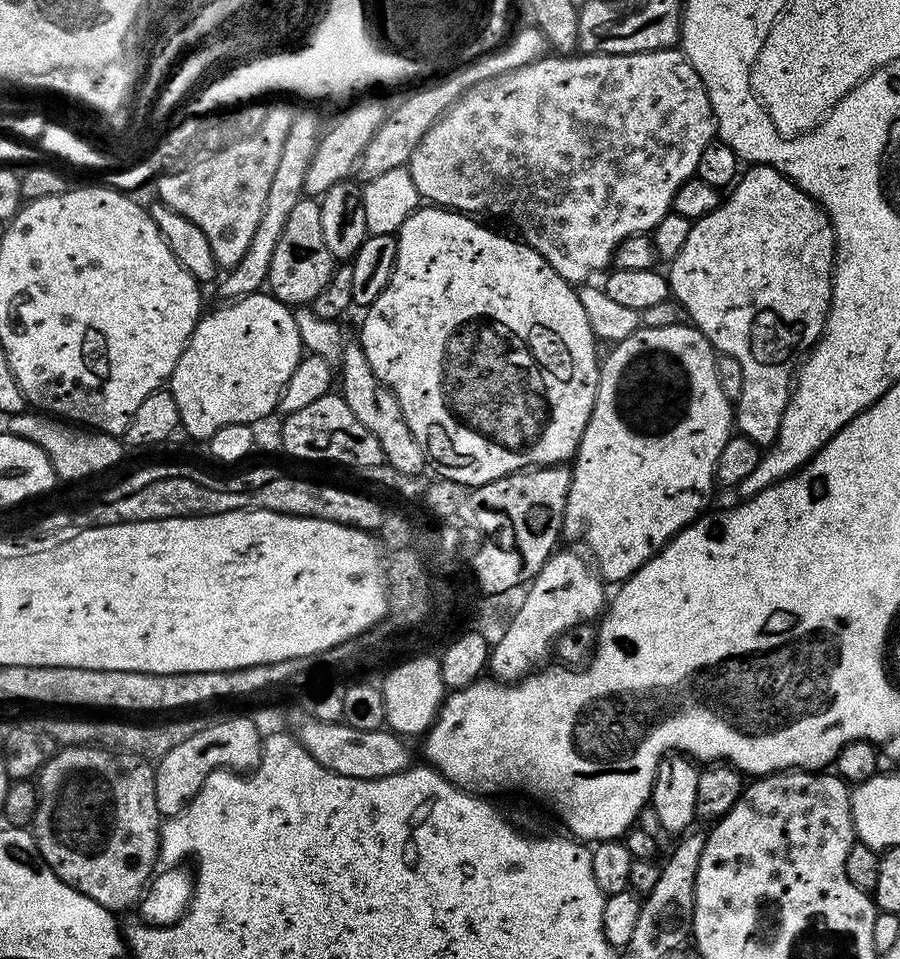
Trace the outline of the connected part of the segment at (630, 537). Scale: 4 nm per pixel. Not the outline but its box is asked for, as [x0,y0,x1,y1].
[562,323,734,586]

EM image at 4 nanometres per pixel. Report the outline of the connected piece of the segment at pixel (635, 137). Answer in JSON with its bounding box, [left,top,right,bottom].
[406,47,717,286]

